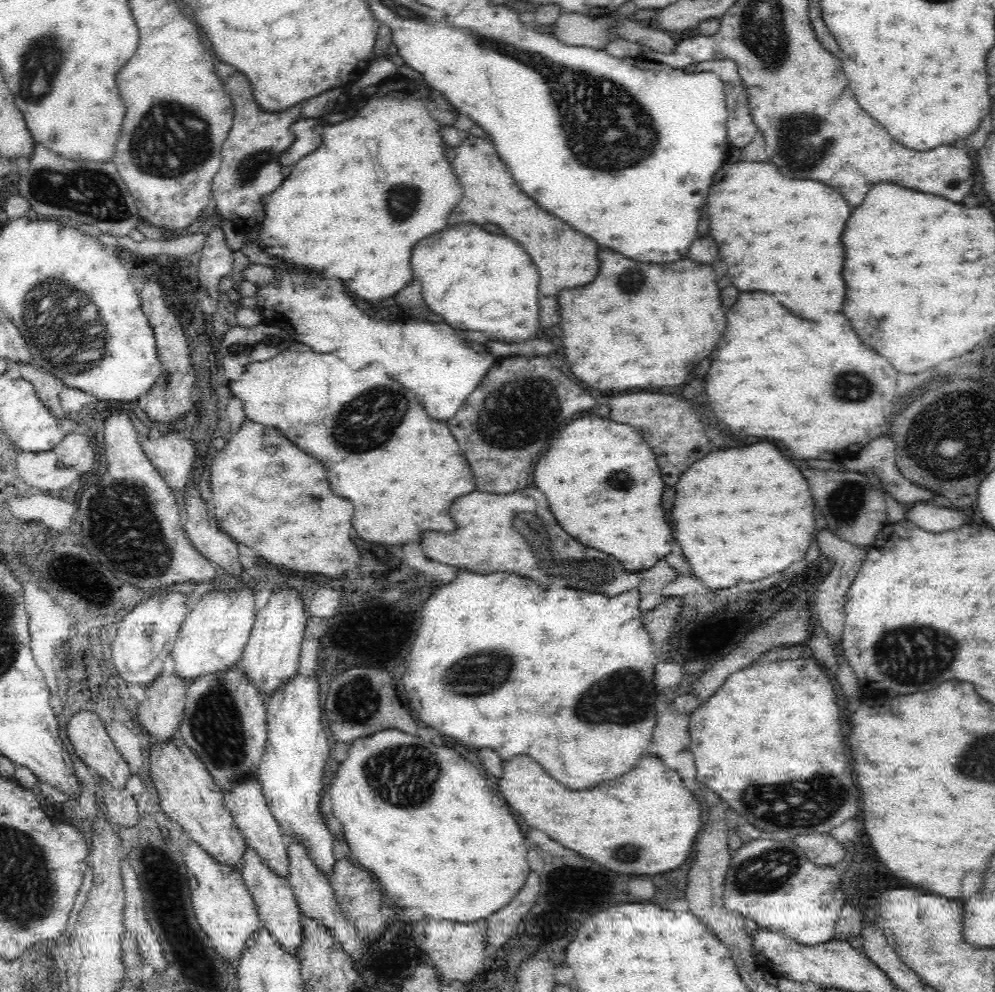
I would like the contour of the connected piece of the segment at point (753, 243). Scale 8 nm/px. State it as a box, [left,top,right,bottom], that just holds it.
[708,162,850,320]

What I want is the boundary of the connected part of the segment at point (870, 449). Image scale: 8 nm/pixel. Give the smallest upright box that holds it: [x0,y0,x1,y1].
[842,435,934,505]

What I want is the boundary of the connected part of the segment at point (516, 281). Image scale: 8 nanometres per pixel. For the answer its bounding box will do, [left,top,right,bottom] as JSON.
[412,224,540,343]

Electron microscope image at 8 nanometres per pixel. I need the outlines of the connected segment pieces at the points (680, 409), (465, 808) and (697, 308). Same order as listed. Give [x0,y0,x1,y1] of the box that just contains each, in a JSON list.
[[608,392,708,486],[327,728,530,922],[560,248,726,392]]

